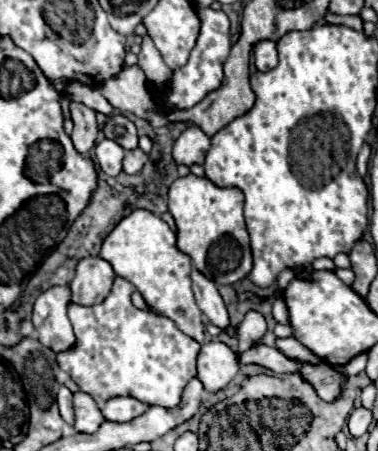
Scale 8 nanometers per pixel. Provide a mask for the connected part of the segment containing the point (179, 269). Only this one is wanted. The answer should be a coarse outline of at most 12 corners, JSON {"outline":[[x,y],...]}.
{"outline":[[133,210],[99,256],[203,344],[191,258],[159,216]]}

